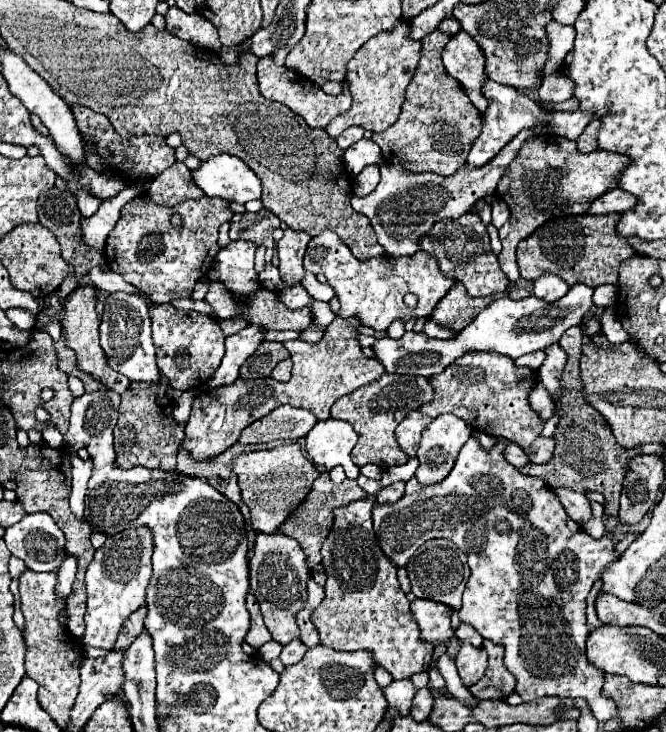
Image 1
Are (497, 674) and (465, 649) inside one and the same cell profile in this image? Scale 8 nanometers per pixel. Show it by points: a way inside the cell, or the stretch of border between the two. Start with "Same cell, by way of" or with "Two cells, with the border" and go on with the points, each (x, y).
Two cells, with the border (469, 688), (480, 681), (480, 679), (483, 679), (486, 669), (488, 669), (488, 652), (483, 646)

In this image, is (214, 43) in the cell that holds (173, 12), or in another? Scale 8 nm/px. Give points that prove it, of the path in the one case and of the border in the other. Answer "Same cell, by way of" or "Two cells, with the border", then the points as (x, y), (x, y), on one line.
Same cell, by way of (191, 28)

